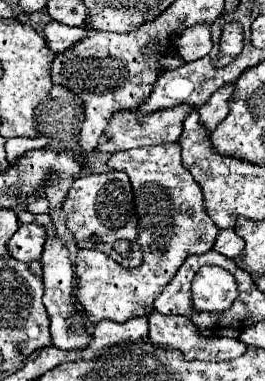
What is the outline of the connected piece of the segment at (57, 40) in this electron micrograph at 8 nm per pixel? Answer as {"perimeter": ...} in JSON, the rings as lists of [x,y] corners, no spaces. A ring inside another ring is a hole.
{"perimeter":[[[50,21],[50,23],[44,25],[42,35],[44,35],[46,45],[50,47],[50,51],[62,53],[72,43],[76,43],[78,39],[82,39],[84,27],[70,27],[70,25],[64,25],[64,23],[58,23],[58,21]]]}

